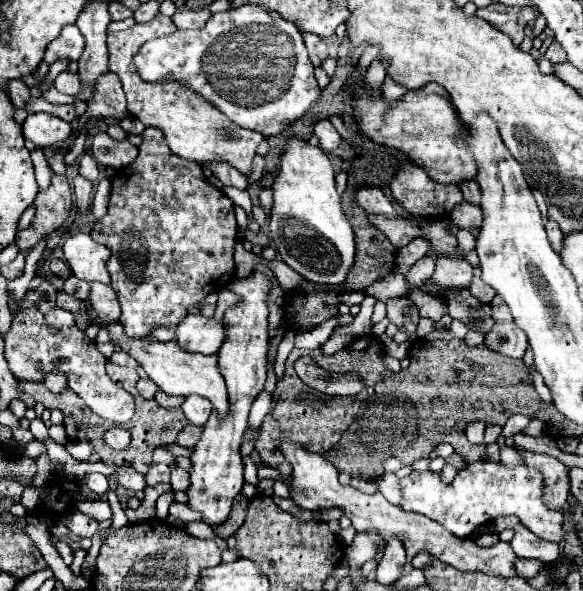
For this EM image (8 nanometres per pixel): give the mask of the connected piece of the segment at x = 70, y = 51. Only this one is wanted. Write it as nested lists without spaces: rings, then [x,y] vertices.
[[[69,24],[61,30],[59,38],[53,40],[45,52],[45,62],[53,64],[59,58],[69,58],[69,60],[79,60],[83,52],[83,36],[75,24]]]

